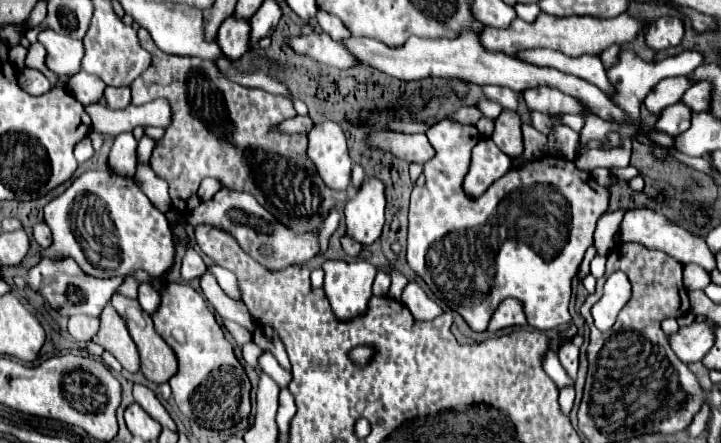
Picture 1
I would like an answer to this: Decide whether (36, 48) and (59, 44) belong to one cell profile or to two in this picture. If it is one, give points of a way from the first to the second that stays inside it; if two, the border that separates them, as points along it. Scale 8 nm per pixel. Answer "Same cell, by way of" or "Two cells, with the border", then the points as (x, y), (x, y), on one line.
Two cells, with the border (38, 40), (47, 51), (45, 64), (59, 78)

